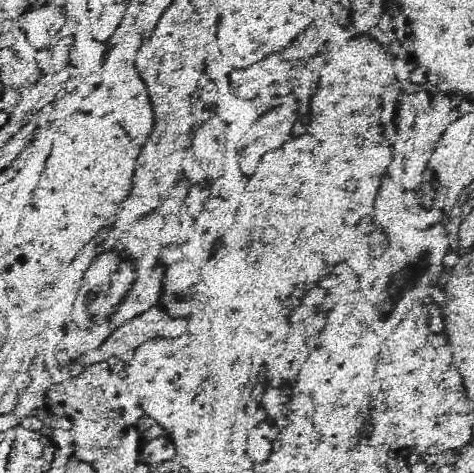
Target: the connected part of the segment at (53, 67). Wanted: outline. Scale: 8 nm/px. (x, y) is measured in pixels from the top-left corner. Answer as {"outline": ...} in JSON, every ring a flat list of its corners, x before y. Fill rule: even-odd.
{"outline":[[60,37,52,49,52,57,48,63,48,71,50,73,58,73,62,69,68,67,68,63,72,61,72,45,74,45,74,37]]}

